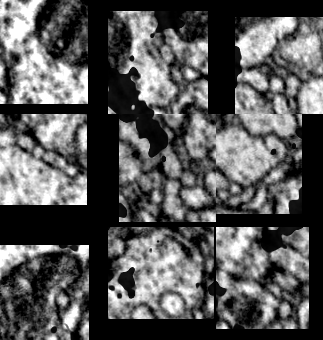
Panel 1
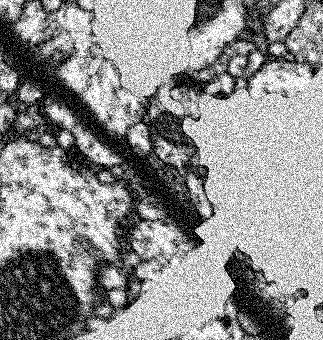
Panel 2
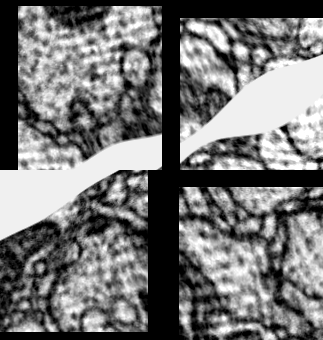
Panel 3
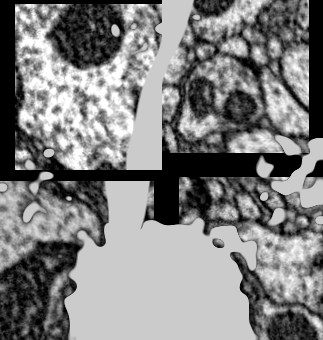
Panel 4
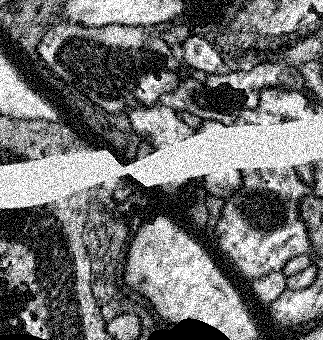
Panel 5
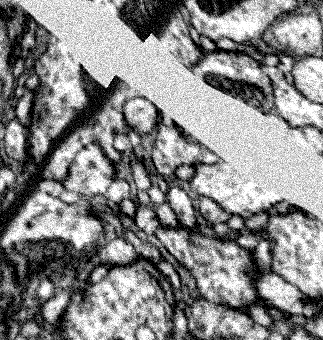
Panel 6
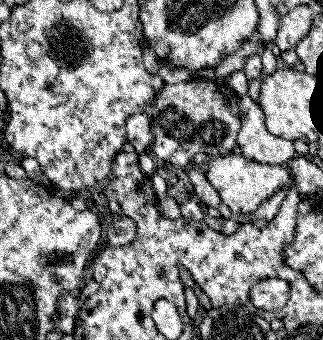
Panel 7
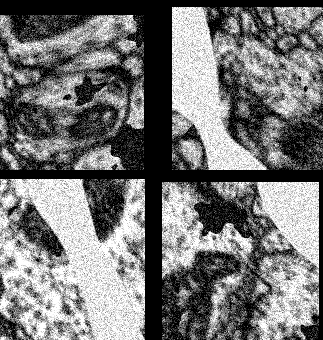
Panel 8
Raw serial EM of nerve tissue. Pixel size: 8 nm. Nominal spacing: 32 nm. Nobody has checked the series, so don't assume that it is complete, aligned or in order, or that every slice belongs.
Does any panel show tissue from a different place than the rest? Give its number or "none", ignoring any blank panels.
5

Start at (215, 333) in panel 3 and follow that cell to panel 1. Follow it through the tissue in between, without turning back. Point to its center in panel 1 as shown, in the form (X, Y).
(249, 307)

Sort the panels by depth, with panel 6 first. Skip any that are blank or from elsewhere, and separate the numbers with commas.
6, 1, 3, 4, 8, 7, 2

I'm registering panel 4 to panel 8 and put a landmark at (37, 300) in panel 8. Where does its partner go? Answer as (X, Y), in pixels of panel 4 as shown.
(57, 113)

